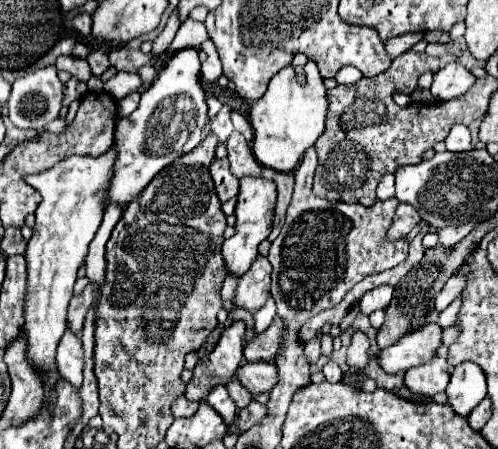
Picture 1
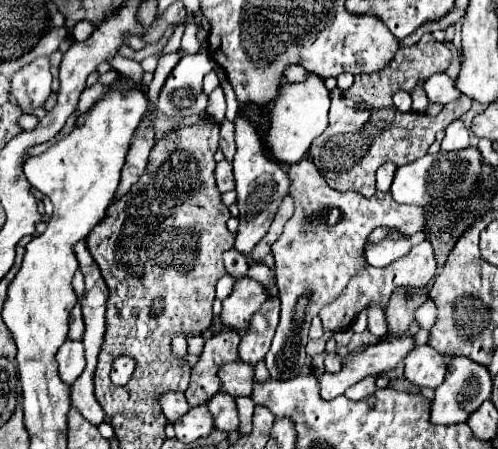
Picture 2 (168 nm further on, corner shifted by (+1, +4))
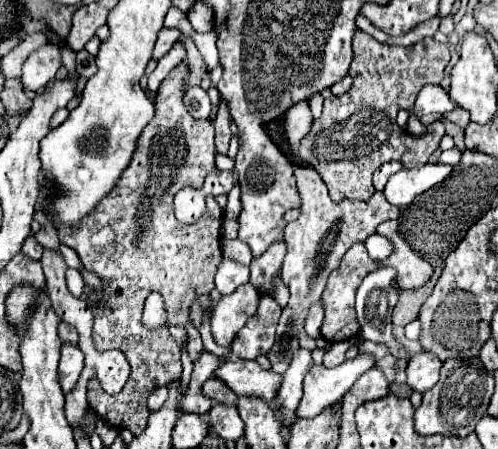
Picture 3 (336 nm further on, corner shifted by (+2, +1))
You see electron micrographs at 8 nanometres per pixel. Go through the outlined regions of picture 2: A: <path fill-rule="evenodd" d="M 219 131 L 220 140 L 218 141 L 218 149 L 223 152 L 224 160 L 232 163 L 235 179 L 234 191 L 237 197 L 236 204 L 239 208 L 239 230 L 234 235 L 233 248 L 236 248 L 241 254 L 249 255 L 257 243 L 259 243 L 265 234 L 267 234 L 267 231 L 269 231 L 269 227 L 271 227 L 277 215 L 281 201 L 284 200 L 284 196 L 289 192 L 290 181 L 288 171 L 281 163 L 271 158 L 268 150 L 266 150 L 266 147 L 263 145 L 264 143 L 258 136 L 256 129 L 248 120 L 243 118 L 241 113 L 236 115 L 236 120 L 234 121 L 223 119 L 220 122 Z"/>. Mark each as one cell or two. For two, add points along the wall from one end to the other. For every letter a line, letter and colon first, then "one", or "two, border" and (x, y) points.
A: two, border (234, 121), (236, 151), (232, 163)

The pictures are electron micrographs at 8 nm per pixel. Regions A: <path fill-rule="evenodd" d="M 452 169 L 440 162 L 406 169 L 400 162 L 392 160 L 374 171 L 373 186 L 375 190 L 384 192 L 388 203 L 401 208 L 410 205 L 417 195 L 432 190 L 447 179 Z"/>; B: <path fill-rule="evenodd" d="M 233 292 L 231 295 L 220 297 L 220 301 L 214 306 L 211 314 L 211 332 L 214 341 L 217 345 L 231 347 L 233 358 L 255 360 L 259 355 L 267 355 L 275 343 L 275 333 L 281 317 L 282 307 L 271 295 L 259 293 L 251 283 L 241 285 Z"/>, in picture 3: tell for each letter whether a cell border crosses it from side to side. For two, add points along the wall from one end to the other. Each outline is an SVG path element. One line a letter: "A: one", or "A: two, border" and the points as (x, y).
A: two, border (403, 168), (397, 170), (385, 182), (383, 190)
B: two, border (261, 294), (255, 312), (235, 333), (230, 344), (231, 346)

